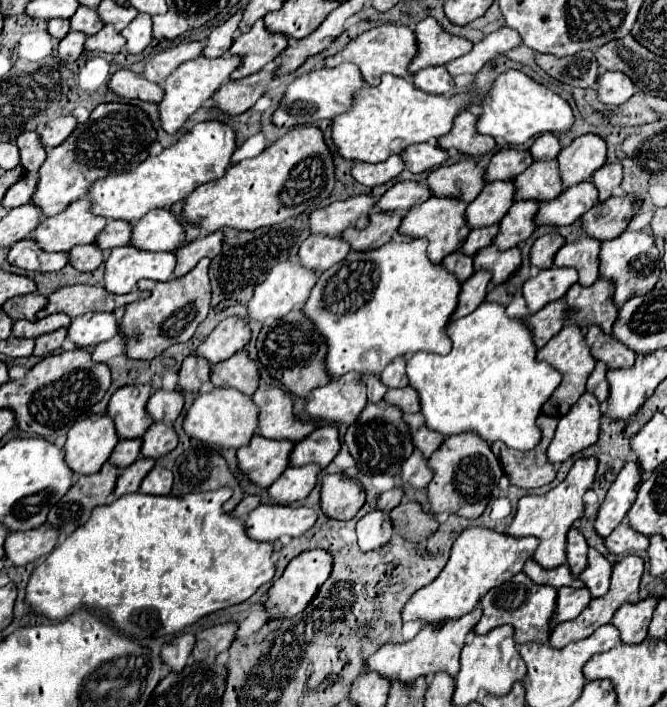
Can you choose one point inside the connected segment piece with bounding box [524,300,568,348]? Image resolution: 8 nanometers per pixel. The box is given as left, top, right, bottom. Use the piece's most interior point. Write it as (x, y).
(545, 323)

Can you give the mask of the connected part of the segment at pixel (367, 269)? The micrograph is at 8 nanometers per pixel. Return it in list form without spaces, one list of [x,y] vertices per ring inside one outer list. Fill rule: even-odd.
[[[414,238],[368,252],[350,250],[340,264],[320,274],[302,310],[326,336],[326,368],[332,378],[350,370],[380,374],[400,354],[450,352],[446,326],[462,284],[442,264],[430,262],[426,244],[426,238]]]

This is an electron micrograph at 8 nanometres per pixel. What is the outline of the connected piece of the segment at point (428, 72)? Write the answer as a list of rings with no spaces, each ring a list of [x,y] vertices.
[[[430,66],[430,68],[420,70],[414,76],[412,84],[414,84],[414,88],[422,88],[422,92],[436,94],[436,96],[448,94],[454,88],[452,76],[446,72],[444,66]]]

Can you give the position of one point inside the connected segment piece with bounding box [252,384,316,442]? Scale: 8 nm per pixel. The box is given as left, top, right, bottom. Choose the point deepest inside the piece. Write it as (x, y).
(277, 420)

